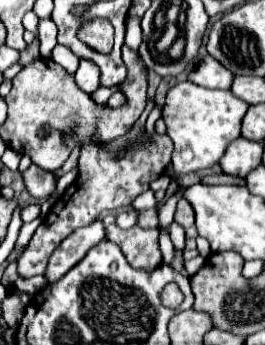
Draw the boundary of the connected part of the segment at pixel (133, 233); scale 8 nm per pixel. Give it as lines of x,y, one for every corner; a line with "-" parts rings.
108,225
106,237
122,249
126,261
136,269
152,271
162,263
162,253
158,249
158,229
132,227
124,231
116,225

